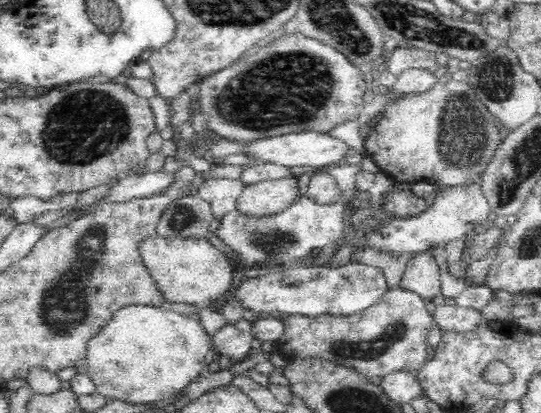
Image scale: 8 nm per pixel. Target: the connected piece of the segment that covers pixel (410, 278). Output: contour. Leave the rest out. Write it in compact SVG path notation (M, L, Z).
M430 251L413 254L399 283L400 288L417 293L421 298L432 300L441 295L439 264Z

